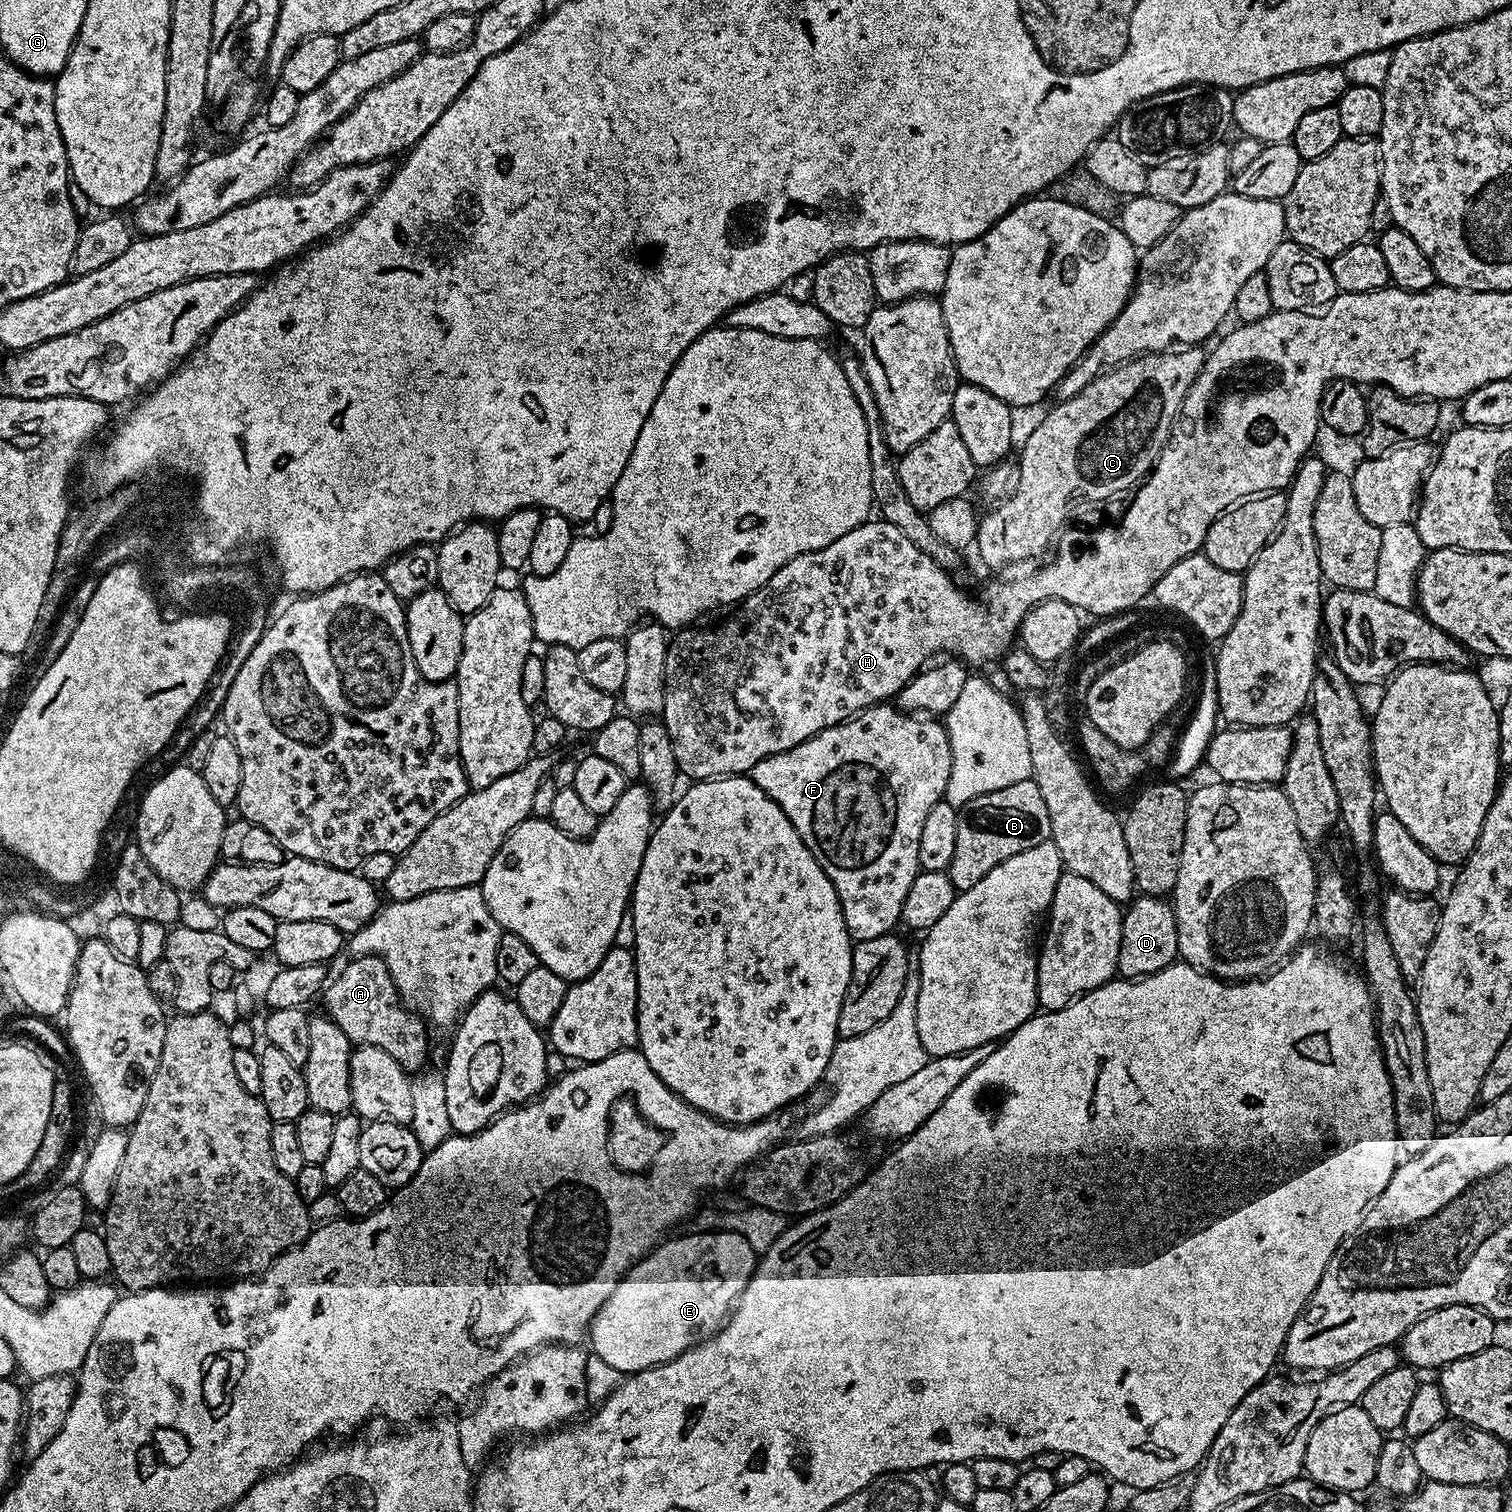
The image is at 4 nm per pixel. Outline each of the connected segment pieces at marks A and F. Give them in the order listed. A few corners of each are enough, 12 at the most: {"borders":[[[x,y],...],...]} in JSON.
{"borders":[[[358,956],[323,989],[353,1046],[405,1072],[428,1060],[425,1021],[380,957]],[[885,702],[752,781],[889,935],[944,799],[948,729]]]}

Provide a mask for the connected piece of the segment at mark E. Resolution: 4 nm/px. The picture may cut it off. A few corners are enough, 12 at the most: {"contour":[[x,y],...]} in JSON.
{"contour":[[737,1232],[657,1244],[590,1329],[635,1374],[723,1328],[756,1271]]}

